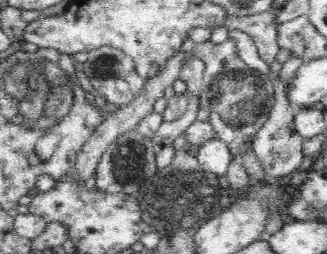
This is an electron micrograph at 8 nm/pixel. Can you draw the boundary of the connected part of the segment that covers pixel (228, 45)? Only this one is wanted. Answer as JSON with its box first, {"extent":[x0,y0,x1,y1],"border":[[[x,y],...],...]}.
{"extent":[180,37,275,192],"border":[[[232,37],[221,44],[214,44],[212,41],[197,44],[191,39],[186,39],[182,42],[180,49],[186,52],[193,50],[197,57],[206,63],[201,95],[198,99],[210,101],[210,106],[214,110],[210,121],[216,137],[226,142],[233,152],[233,161],[229,166],[227,179],[230,182],[230,188],[240,192],[248,186],[249,177],[246,169],[242,167],[242,147],[255,137],[257,130],[267,121],[275,101],[271,78],[250,69],[240,56],[236,56],[236,41]]]}

